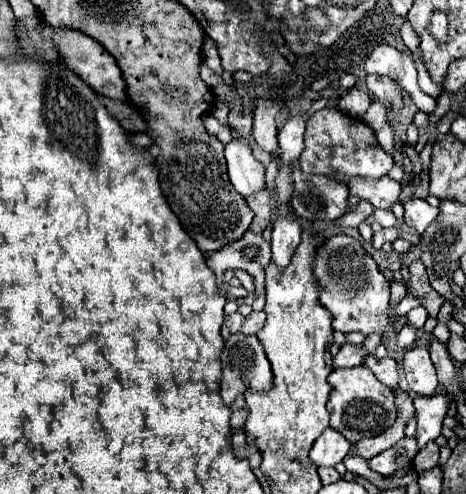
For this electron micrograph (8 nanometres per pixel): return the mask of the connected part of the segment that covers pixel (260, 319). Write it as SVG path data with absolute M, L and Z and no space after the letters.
M253 311L253 313L245 319L245 323L243 323L243 327L241 327L241 333L245 333L245 335L255 335L263 325L265 325L265 313L263 313L263 311L259 311L259 313Z

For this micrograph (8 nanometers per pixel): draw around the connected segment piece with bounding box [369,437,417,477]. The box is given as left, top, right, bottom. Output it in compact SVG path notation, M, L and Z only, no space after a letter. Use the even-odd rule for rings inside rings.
M403 437L399 443L395 443L393 447L385 449L383 453L375 455L371 461L369 461L369 467L385 477L391 477L395 471L401 471L401 469L407 469L411 467L411 461L413 457L417 455L417 443L415 439L411 437Z

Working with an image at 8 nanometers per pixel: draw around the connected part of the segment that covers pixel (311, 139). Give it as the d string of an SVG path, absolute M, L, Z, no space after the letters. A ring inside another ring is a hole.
M325 107L313 113L307 119L305 129L305 149L299 157L303 173L319 173L329 175L343 173L343 175L361 175L361 177L381 177L387 175L393 167L393 157L385 153L381 147L369 145L375 139L373 131L363 125L363 121L345 115L339 109Z

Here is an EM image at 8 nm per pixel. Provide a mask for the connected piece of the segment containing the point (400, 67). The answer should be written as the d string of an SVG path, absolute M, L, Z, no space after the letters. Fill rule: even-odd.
M379 45L371 51L371 55L365 63L365 71L391 77L395 83L399 83L411 95L411 99L417 103L417 107L423 113L431 113L435 109L437 101L433 97L425 95L417 85L417 69L413 65L411 55L405 55L389 45Z

